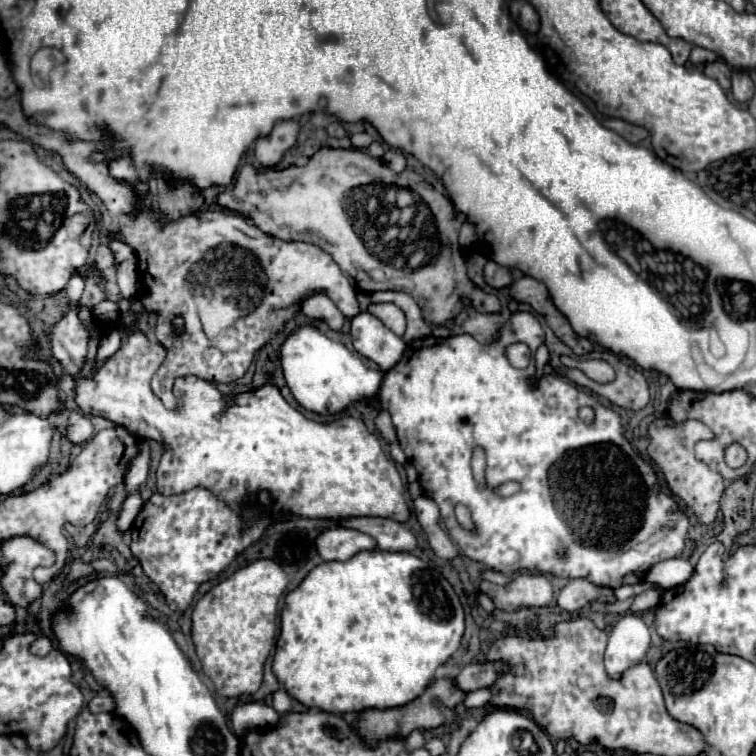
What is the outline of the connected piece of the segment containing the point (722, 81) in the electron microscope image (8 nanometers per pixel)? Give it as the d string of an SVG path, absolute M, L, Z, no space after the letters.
M723 60L707 64L704 71L706 75L717 80L723 89L728 90L731 87L731 68Z

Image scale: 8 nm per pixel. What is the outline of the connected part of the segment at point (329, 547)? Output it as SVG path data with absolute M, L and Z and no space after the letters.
M327 528L315 538L315 548L323 560L349 560L361 550L373 550L375 540L349 528Z

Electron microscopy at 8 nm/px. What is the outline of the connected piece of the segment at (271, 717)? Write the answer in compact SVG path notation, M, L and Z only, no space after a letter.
M247 702L243 706L237 706L231 714L233 734L241 738L249 730L263 730L275 726L279 720L279 712L273 706L259 704L259 702Z

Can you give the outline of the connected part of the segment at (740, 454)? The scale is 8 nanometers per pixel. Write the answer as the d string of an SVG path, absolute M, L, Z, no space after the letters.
M731 444L731 446L727 448L727 452L725 452L725 458L727 458L727 464L729 464L729 466L739 468L739 466L745 464L747 454L745 454L743 446L739 446L739 444Z

